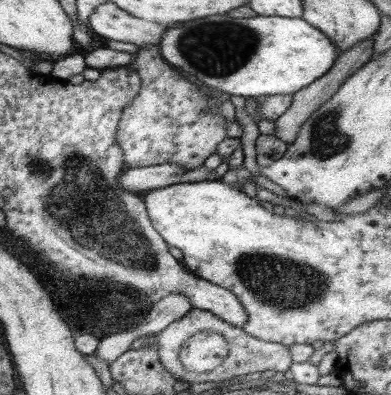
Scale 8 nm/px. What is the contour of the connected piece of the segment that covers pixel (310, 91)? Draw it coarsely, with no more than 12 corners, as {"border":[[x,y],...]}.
{"border":[[374,35],[340,51],[324,77],[290,97],[274,135],[296,141],[304,123],[372,59]]}

